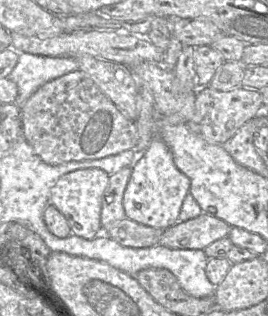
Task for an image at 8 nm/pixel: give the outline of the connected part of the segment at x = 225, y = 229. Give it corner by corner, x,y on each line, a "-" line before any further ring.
202,213
165,229
159,244
171,249
204,250
213,242
227,237
231,228
225,221

